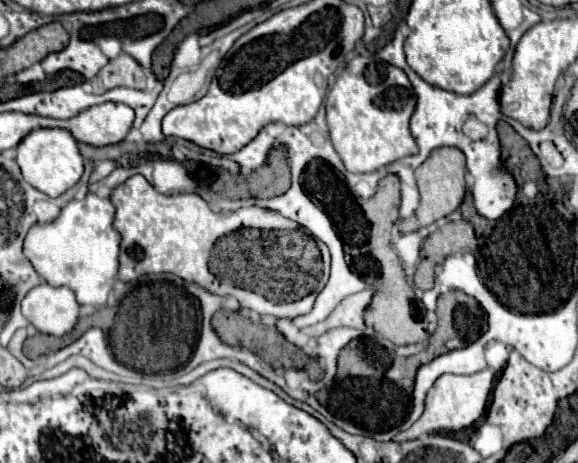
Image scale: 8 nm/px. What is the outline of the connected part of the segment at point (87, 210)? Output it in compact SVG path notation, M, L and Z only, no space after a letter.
M86 193L82 201L70 201L58 219L46 225L34 225L24 241L24 255L32 261L34 269L52 285L52 287L70 287L76 293L80 305L104 305L118 273L118 249L120 249L120 235L114 229L114 205L110 199L102 199L94 193Z

